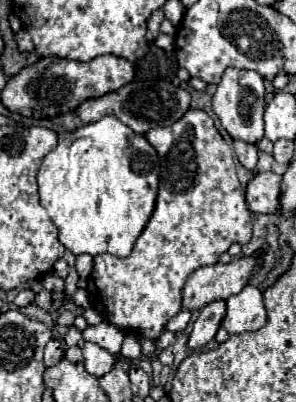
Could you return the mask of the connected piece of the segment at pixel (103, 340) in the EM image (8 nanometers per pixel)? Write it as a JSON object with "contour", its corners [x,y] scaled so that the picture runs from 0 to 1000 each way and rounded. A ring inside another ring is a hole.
{"contour":[[[351,796],[351,801],[338,801],[331,811],[297,811],[297,816],[277,826],[277,841],[297,846],[297,851],[331,856],[331,861],[345,861],[345,866],[358,866],[372,881],[392,886],[392,881],[405,881],[405,861],[412,861],[419,831],[412,831],[392,811],[365,806],[365,801]]]}

